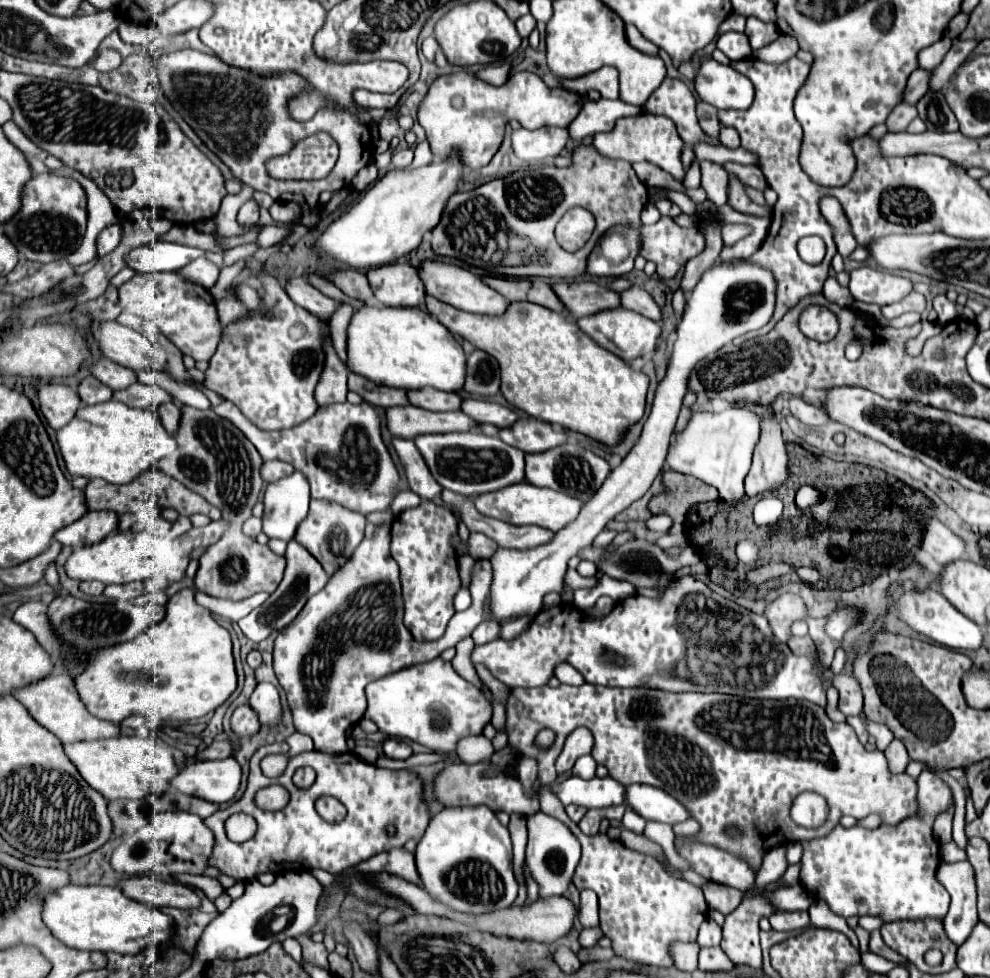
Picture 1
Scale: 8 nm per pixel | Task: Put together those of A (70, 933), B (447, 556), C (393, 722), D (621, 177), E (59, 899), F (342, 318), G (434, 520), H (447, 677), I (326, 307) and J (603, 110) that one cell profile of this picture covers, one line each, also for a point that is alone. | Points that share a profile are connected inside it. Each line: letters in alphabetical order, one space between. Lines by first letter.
A E
B G
C H
D
F
I
J

